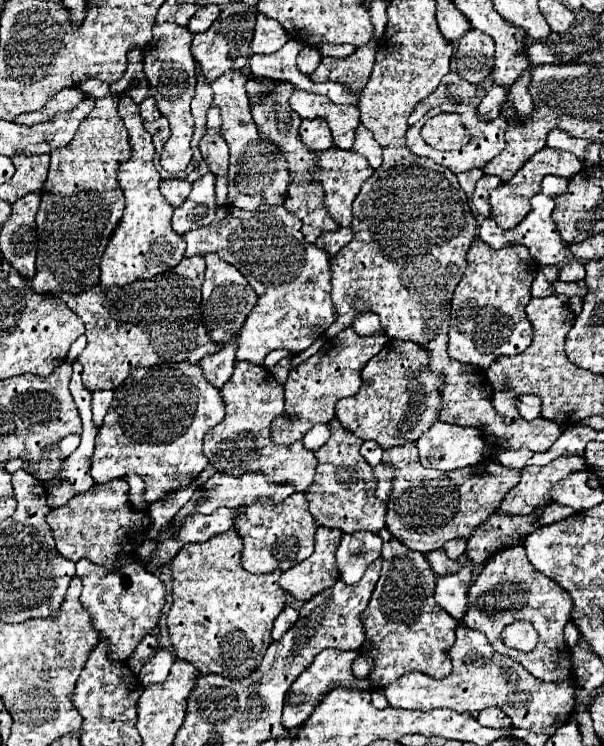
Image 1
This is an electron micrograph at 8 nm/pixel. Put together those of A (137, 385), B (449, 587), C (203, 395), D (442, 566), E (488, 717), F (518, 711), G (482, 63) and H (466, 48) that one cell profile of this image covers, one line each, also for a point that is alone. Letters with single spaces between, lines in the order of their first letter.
A C
B
D
E
F
G H

